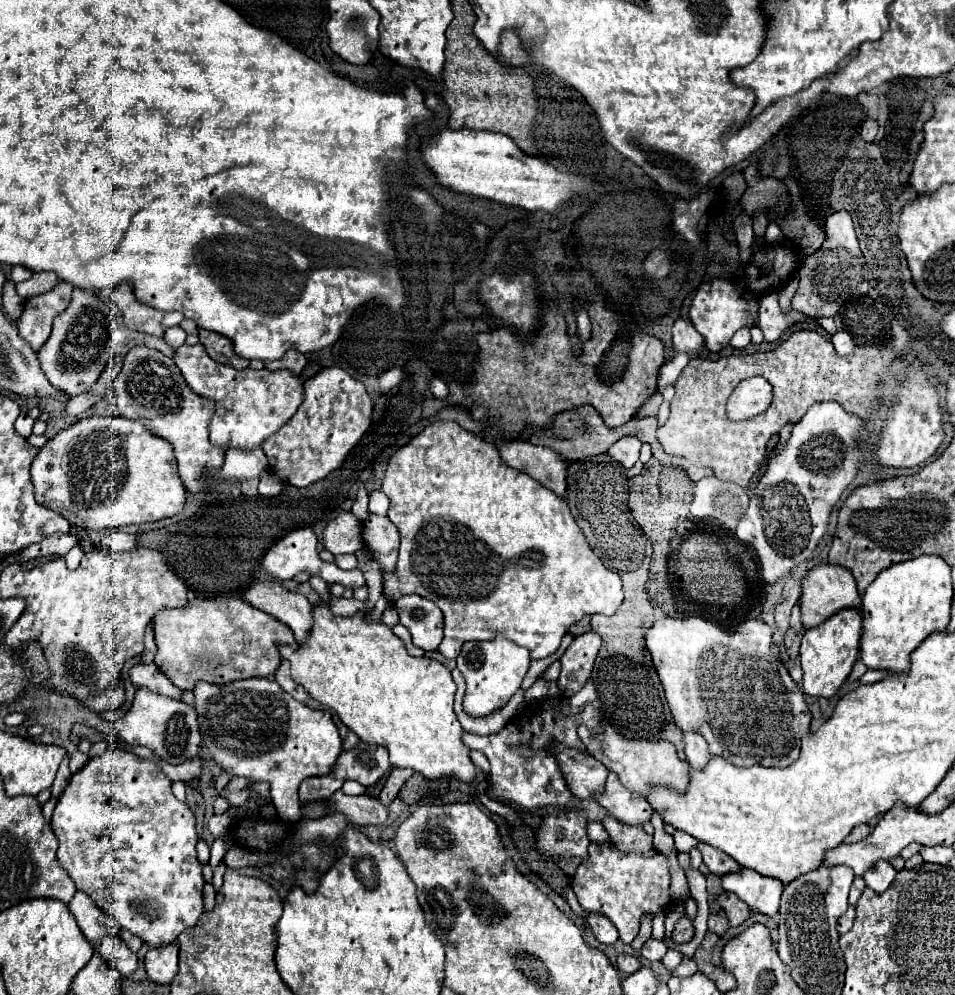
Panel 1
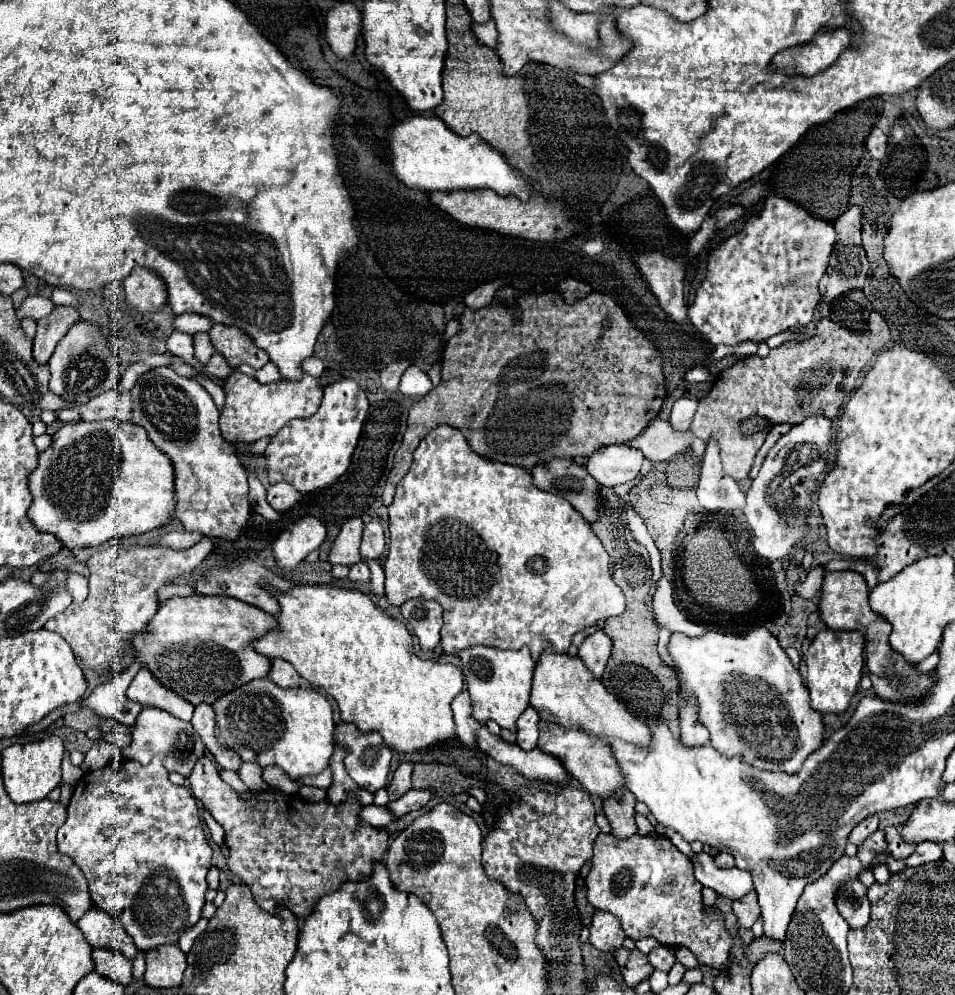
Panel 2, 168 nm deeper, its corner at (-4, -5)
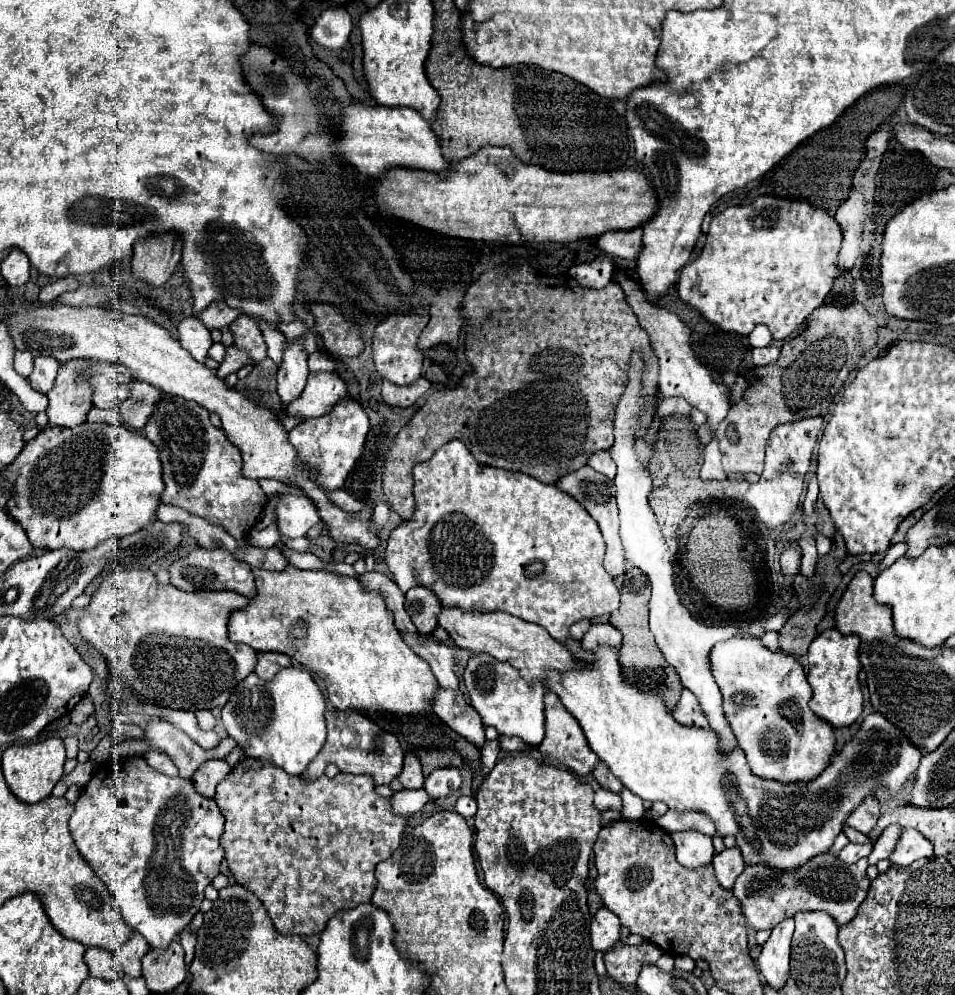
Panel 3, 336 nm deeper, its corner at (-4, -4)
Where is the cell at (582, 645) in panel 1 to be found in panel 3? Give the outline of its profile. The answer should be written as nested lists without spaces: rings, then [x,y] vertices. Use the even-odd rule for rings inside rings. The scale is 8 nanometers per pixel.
[[[604,623],[604,625],[592,625],[580,643],[586,651],[596,653],[596,649],[600,649],[600,647],[618,649],[620,641],[622,641],[622,635],[616,633],[616,629],[610,623]]]

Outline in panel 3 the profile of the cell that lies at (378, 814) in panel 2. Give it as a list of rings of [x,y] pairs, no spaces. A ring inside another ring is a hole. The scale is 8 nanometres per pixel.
[[[396,791],[390,797],[390,807],[396,815],[414,815],[422,811],[422,807],[428,803],[428,795],[424,791]]]

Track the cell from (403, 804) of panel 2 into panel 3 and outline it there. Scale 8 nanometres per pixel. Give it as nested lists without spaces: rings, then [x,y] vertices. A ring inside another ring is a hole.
[[[446,767],[446,769],[432,771],[426,777],[426,783],[424,783],[422,789],[428,793],[430,799],[438,799],[438,797],[454,793],[456,789],[460,789],[460,785],[462,785],[460,771],[454,769],[454,767]]]

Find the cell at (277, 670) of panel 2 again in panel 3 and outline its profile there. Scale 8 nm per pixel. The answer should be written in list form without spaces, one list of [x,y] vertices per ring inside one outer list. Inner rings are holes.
[[[260,653],[254,673],[264,681],[272,681],[278,671],[282,671],[290,665],[292,665],[292,661],[284,653]]]

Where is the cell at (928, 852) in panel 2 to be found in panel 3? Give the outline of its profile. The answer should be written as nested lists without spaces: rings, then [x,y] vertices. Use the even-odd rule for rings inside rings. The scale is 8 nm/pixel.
[[[902,829],[902,837],[900,837],[896,853],[892,853],[890,861],[894,865],[908,867],[910,863],[914,863],[922,857],[934,857],[934,845],[916,829]]]

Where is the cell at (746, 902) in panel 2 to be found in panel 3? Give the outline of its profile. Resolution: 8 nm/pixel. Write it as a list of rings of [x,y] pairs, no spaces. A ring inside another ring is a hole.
[[[832,853],[814,857],[814,861],[804,865],[804,869],[800,869],[800,873],[782,873],[780,877],[776,877],[776,873],[768,873],[768,869],[764,869],[764,865],[754,865],[754,867],[750,865],[740,873],[740,877],[736,879],[736,885],[734,885],[732,891],[740,901],[742,915],[746,917],[746,925],[756,929],[756,931],[758,929],[770,929],[772,925],[780,923],[784,917],[792,917],[798,911],[814,911],[814,909],[826,911],[828,915],[832,915],[836,919],[838,925],[844,925],[844,923],[850,923],[854,919],[854,915],[858,913],[862,901],[868,895],[866,867],[868,867],[866,859],[860,859],[860,861],[848,865],[848,863],[840,863],[840,859]]]

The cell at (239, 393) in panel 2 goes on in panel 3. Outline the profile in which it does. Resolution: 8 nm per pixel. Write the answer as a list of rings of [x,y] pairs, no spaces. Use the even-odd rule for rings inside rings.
[[[310,373],[308,383],[300,397],[288,403],[280,413],[286,417],[320,417],[336,405],[336,401],[348,397],[344,381],[336,373]]]

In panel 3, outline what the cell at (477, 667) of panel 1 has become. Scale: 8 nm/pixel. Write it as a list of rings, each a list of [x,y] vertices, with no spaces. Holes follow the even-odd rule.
[[[470,653],[464,669],[464,685],[470,695],[470,705],[482,715],[484,725],[492,725],[500,735],[520,737],[530,745],[540,745],[544,739],[544,689],[528,689],[520,671],[508,663],[498,661],[490,653]]]

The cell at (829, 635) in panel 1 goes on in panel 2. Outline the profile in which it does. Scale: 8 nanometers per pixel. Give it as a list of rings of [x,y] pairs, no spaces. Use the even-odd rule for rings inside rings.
[[[824,630],[820,632],[810,650],[806,654],[808,666],[808,692],[810,692],[810,706],[822,714],[842,714],[848,710],[852,696],[858,690],[858,680],[862,676],[864,666],[864,636],[860,632],[834,632]]]

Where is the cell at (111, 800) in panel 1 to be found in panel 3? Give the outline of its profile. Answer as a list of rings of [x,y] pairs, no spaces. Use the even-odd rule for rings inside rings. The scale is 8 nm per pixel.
[[[120,757],[116,759],[110,759],[110,761],[102,761],[96,769],[96,773],[92,775],[92,779],[86,783],[86,787],[82,789],[78,801],[74,803],[74,813],[70,817],[70,835],[76,843],[76,849],[80,851],[82,859],[92,867],[94,875],[108,887],[108,891],[112,893],[114,897],[114,903],[120,907],[122,915],[124,915],[124,921],[138,933],[144,935],[144,939],[148,941],[150,947],[160,947],[164,949],[168,943],[172,943],[180,931],[184,931],[194,915],[200,911],[200,903],[204,901],[204,889],[212,883],[212,879],[220,873],[220,863],[224,859],[224,851],[220,847],[220,835],[224,833],[224,815],[220,813],[218,805],[212,801],[212,799],[206,799],[202,795],[196,793],[192,781],[186,781],[186,779],[180,779],[180,777],[166,777],[158,771],[154,771],[146,759],[136,759],[136,761],[122,761]]]

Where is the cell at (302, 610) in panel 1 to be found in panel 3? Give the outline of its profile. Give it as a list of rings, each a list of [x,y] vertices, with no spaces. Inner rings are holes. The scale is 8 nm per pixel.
[[[194,549],[170,567],[170,583],[182,591],[236,591],[248,599],[256,597],[256,585],[248,563],[238,561],[224,549]]]

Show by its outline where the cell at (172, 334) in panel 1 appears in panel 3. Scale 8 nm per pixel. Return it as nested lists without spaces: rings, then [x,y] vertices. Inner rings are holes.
[[[188,317],[178,325],[178,341],[200,363],[206,359],[212,345],[210,331],[196,317]]]

